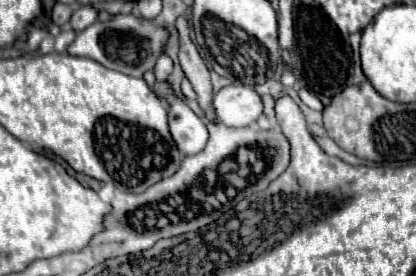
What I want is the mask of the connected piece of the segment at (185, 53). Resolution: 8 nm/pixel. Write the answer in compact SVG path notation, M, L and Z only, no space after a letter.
M184 17L176 21L176 29L180 33L180 65L182 65L182 71L198 95L198 105L204 111L204 117L212 123L218 123L214 107L212 107L214 93L212 93L212 83L210 83L210 71L206 69L206 65L200 59L194 43L188 37L188 23Z

